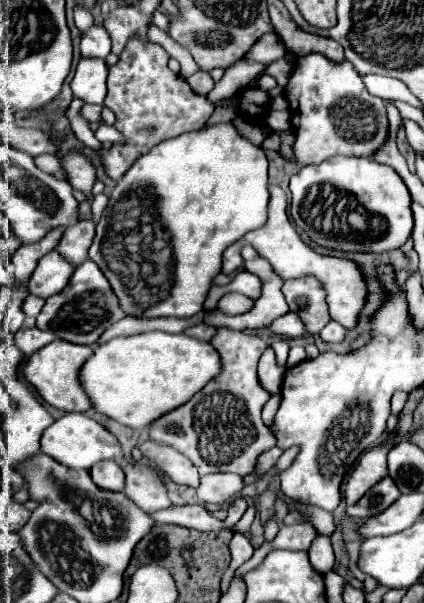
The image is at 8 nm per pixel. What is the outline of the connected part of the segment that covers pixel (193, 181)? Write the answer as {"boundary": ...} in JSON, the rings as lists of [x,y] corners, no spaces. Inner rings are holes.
{"boundary":[[[230,122],[212,126],[212,128],[206,128],[206,130],[196,130],[192,134],[180,134],[178,138],[172,138],[170,142],[160,142],[160,146],[154,146],[146,156],[136,160],[136,164],[124,174],[122,180],[118,180],[118,184],[112,190],[112,196],[108,200],[108,206],[98,220],[96,238],[94,238],[94,244],[90,246],[88,256],[104,272],[104,276],[108,278],[114,294],[118,296],[120,308],[128,316],[138,316],[138,318],[166,318],[166,316],[190,318],[190,316],[194,316],[202,310],[204,300],[206,300],[210,288],[214,286],[214,278],[222,270],[222,252],[232,242],[240,240],[246,232],[264,226],[266,220],[268,220],[266,208],[268,208],[268,160],[258,146],[244,140]],[[126,200],[152,202],[154,204],[152,218],[170,236],[168,246],[170,246],[172,258],[174,258],[174,284],[172,284],[168,296],[164,300],[160,300],[160,304],[154,304],[150,308],[136,306],[136,302],[128,294],[128,290],[118,288],[116,274],[112,274],[112,270],[108,270],[108,264],[104,262],[104,258],[100,254],[100,242],[102,242],[102,238],[108,236],[110,222],[124,222],[124,218],[122,218],[124,212],[118,214],[118,220],[116,220],[116,208],[120,206],[120,202],[126,202]]]}

